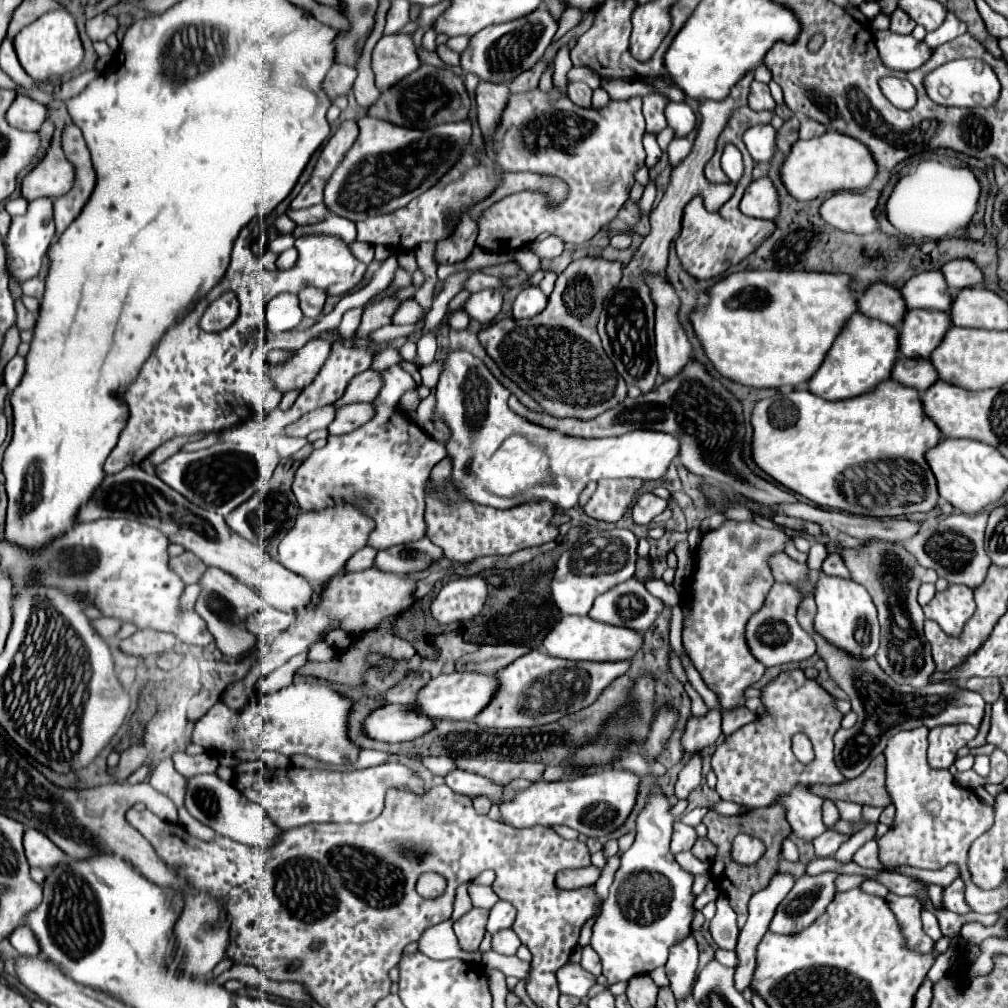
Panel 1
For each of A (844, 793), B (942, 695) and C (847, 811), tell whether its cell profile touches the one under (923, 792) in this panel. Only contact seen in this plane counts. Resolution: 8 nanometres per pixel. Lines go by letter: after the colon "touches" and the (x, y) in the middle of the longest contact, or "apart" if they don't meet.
A: touches (885, 778)
B: touches (901, 730)
C: apart

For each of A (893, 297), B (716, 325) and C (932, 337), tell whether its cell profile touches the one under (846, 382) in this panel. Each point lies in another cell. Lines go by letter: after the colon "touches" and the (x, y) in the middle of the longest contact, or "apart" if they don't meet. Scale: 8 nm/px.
A: touches (877, 319)
B: touches (831, 346)
C: touches (897, 342)

